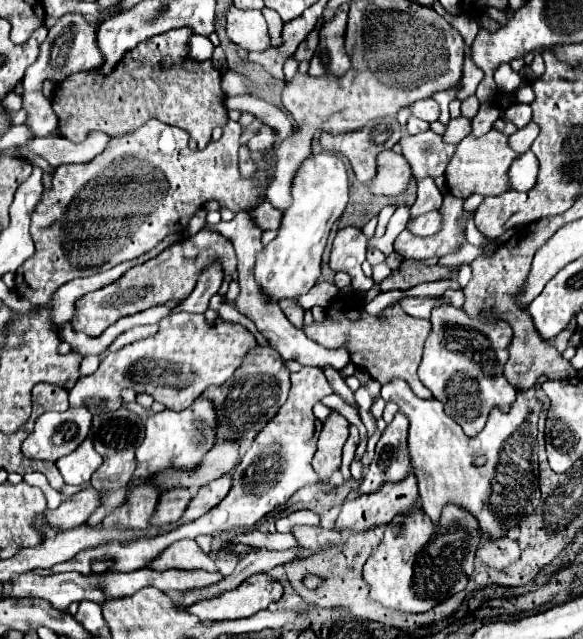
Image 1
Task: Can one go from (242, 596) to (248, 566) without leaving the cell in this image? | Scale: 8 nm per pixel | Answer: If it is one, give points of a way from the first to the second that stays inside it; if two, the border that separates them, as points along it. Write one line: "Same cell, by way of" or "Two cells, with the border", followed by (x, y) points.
Two cells, with the border (187, 610), (189, 607), (195, 606), (195, 603), (199, 601), (214, 599), (215, 597), (220, 597), (224, 592), (235, 590), (253, 575), (267, 574)

